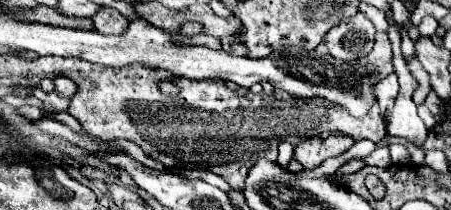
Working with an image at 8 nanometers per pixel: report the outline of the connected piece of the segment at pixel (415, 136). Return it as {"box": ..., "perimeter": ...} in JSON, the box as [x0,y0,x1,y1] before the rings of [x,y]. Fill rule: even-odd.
{"box":[387,18,429,144],"perimeter":[[[389,18],[389,40],[393,44],[393,66],[399,76],[401,90],[399,90],[395,108],[387,122],[387,134],[406,138],[415,144],[425,144],[429,130],[425,128],[423,120],[417,116],[417,106],[411,100],[411,94],[417,88],[417,80],[407,70],[407,64],[405,64],[405,58],[401,52],[401,36],[397,32],[397,24],[393,22],[393,18]]]}

